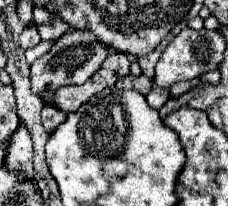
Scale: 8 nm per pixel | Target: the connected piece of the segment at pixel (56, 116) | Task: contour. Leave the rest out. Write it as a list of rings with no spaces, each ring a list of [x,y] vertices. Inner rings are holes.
[[[47,103],[47,105],[43,107],[41,117],[43,117],[43,127],[51,133],[51,131],[55,131],[55,127],[57,127],[59,123],[63,123],[63,121],[65,121],[67,113],[65,113],[65,111],[61,111],[59,107],[53,107],[51,103]]]

